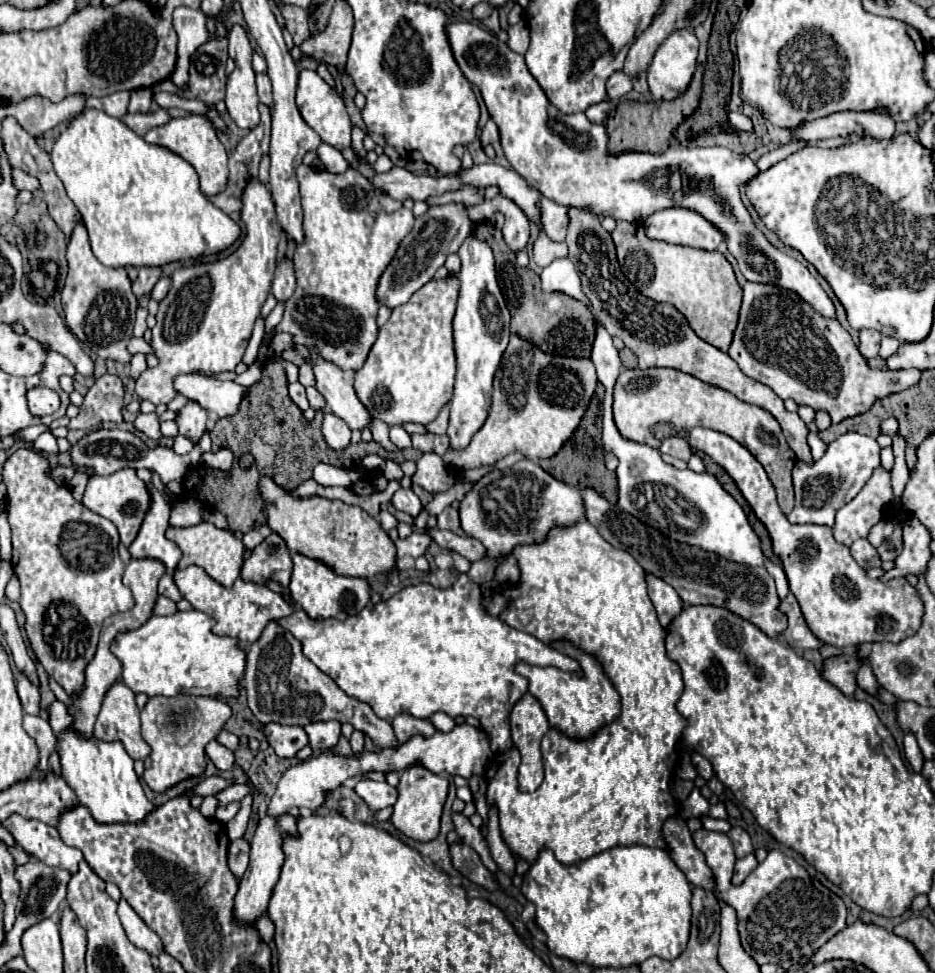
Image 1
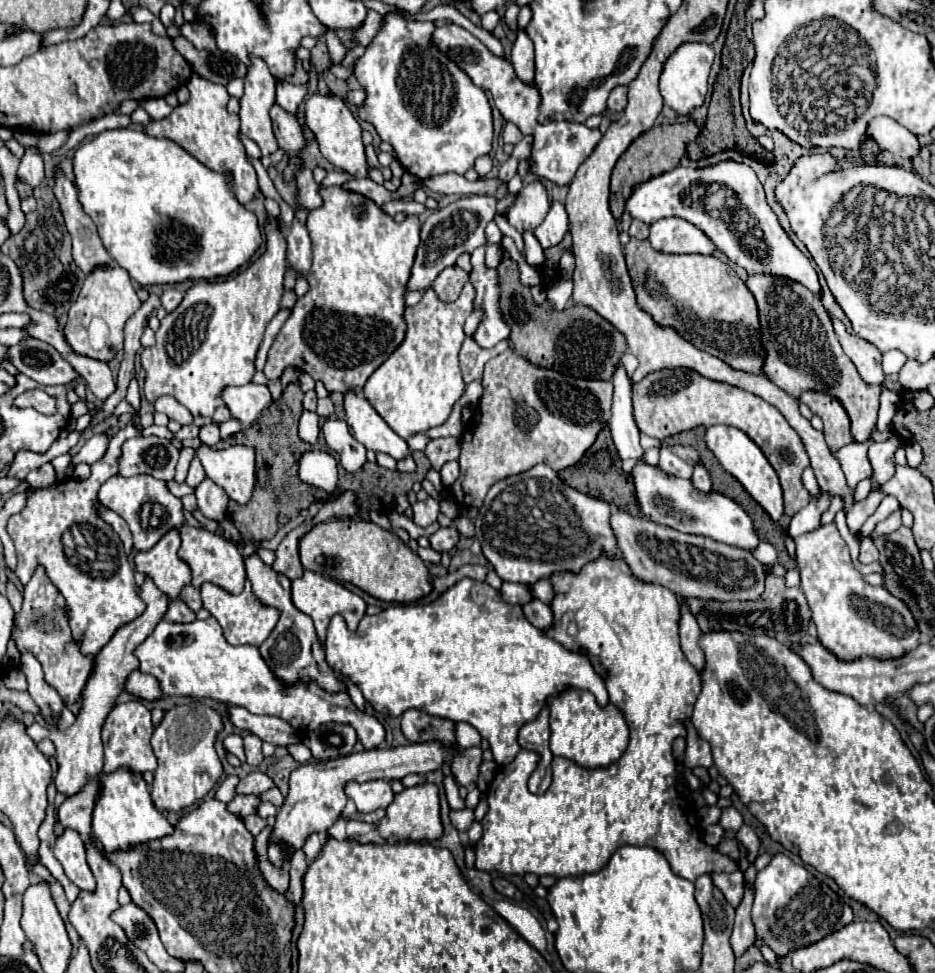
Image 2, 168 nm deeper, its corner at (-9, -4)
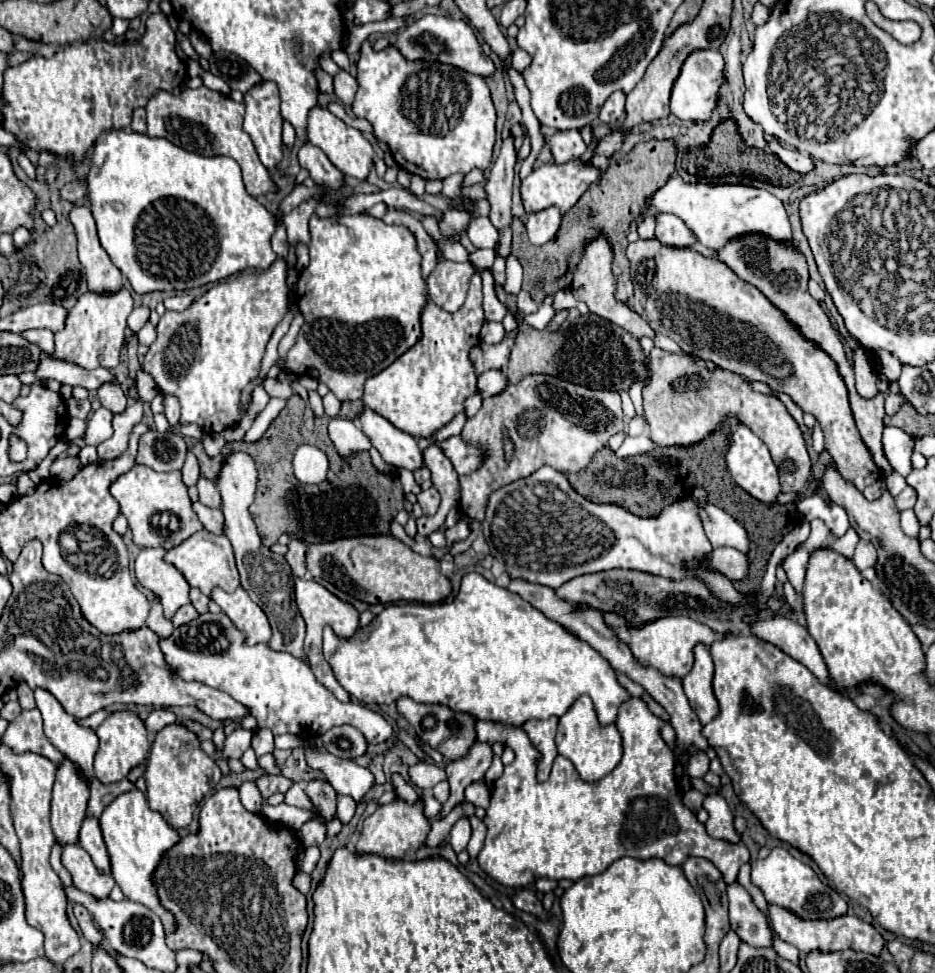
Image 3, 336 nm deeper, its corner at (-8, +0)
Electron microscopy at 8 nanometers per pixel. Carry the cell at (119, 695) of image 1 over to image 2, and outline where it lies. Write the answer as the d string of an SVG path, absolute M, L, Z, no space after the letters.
M128 701L116 705L102 727L102 743L104 743L104 773L114 773L114 769L128 769L134 773L146 773L156 769L156 757L150 747L152 737L152 721L150 711L142 701Z

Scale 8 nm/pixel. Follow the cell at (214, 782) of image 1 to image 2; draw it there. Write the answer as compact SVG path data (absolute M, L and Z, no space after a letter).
M254 771L254 773L246 775L244 779L240 779L238 793L242 793L242 795L250 795L250 793L252 795L262 795L264 791L268 791L272 787L274 787L274 781L266 773Z

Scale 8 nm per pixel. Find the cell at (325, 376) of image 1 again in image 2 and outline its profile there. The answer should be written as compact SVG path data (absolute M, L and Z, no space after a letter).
M348 391L344 407L350 433L366 449L374 453L386 453L396 461L406 459L410 455L408 443L386 425L386 421L362 395L354 395L352 391Z

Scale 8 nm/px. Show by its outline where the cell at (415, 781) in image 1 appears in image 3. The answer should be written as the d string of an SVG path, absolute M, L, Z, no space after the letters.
M397 797L393 803L377 807L373 815L369 815L363 823L363 837L357 843L355 851L359 853L375 853L381 857L393 857L393 859L403 859L409 853L417 851L427 835L431 831L429 817L423 813L423 801L417 799L415 803L405 803L401 797Z

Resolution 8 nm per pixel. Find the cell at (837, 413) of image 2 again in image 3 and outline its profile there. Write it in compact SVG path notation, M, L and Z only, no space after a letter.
M639 239L635 243L629 243L627 257L631 261L631 277L635 287L633 309L645 321L649 321L649 325L657 333L671 337L687 353L715 361L721 369L743 375L745 379L763 381L771 389L787 393L805 413L811 413L819 421L825 433L825 449L833 457L837 469L841 469L843 477L849 477L849 481L853 481L861 491L875 479L879 479L881 471L873 463L873 457L865 449L865 443L861 441L861 435L855 427L847 399L847 387L837 373L837 365L833 365L833 359L827 353L821 353L821 349L813 349L809 341L801 341L801 337L797 337L797 333L789 329L785 317L781 317L781 313L773 309L773 305L757 287L739 279L719 259L705 257L693 249L669 249L663 247L657 239Z

